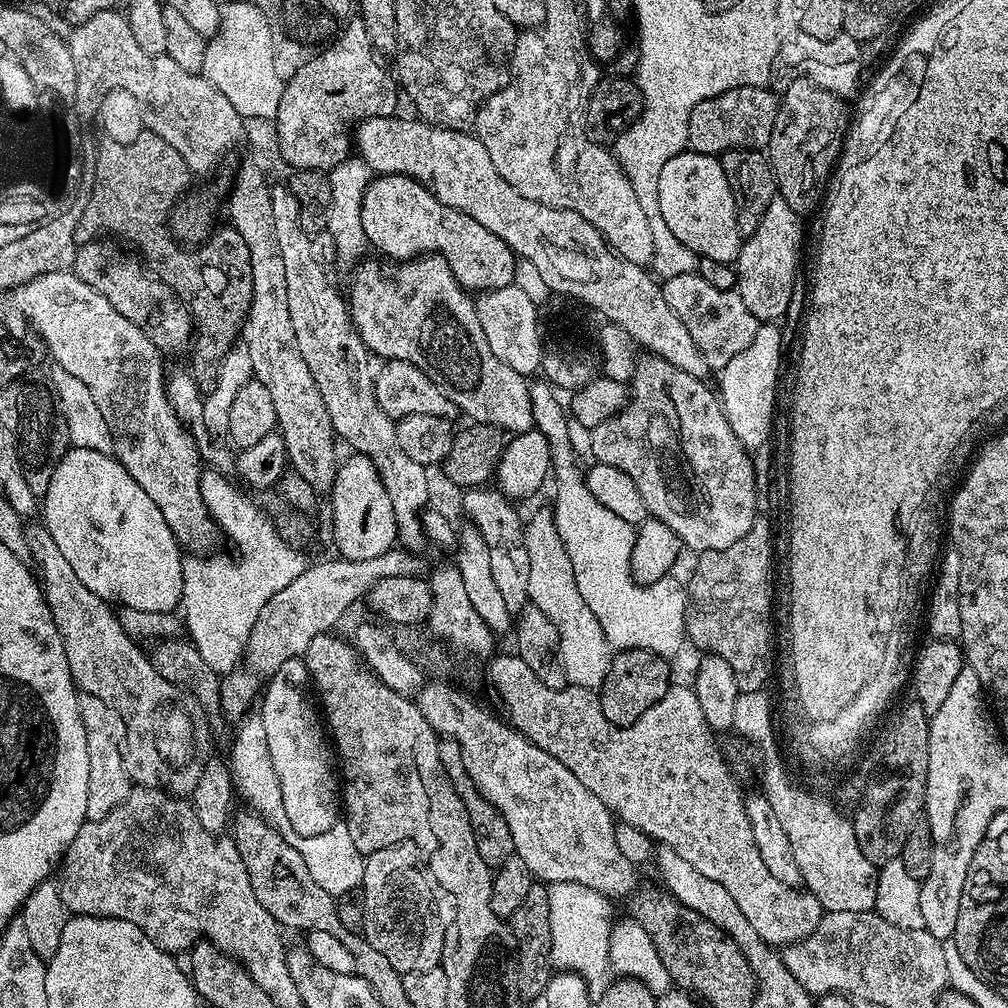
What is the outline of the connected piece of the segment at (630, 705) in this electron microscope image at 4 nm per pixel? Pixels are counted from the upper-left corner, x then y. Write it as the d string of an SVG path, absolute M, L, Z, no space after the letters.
M626 648L617 651L610 662L610 670L606 670L606 678L598 689L602 714L606 714L609 722L619 728L638 722L638 718L642 718L642 714L646 714L654 702L662 702L666 690L673 687L674 681L668 664L665 657L650 650Z

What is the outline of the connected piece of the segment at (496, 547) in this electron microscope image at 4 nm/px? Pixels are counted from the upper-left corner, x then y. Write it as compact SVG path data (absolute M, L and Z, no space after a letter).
M481 486L467 489L462 495L462 509L486 543L493 581L506 608L516 616L529 603L530 556L525 546L524 520L516 512L516 506L499 489L491 488L493 487Z

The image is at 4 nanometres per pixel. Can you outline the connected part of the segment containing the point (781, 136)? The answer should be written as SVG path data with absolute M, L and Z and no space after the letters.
M794 80L787 85L788 88L779 97L780 109L774 122L772 137L766 149L766 155L772 162L772 169L776 175L776 187L779 199L790 206L790 210L797 212L807 209L815 213L821 207L826 195L826 185L839 161L844 147L844 138L850 127L850 112L844 109L845 101L835 96L830 90L819 88L809 80Z

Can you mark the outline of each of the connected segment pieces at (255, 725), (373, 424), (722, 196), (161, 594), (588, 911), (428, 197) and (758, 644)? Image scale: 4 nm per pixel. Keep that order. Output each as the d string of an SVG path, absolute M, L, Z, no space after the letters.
M244 722L239 725L236 737L232 740L232 787L235 795L245 800L251 811L257 812L265 822L274 826L302 854L306 862L306 870L322 890L326 890L334 897L347 892L357 891L364 883L365 853L354 846L350 839L348 825L343 822L336 823L326 834L317 836L303 836L290 826L290 818L286 818L286 810L282 810L282 786L278 786L278 774L274 774L274 762L270 762L270 746L266 746L266 726L258 722Z
M287 187L271 189L270 214L274 214L274 238L278 238L278 247L285 266L287 305L290 308L291 325L294 326L298 349L301 350L306 364L313 374L314 382L321 392L326 411L330 414L332 430L341 441L349 444L353 453L370 458L382 478L386 504L392 507L392 516L396 519L396 532L400 535L399 543L409 550L419 549L420 543L425 543L426 537L421 524L422 510L428 508L425 465L414 462L405 454L396 438L396 425L393 417L387 416L376 401L376 377L374 364L370 359L367 346L352 327L352 313L348 311L348 301L343 295L336 293L334 285L328 281L322 265L316 261L316 252L312 249L313 237L302 230L302 222L298 218L298 198L288 191Z
M685 150L678 153L666 166L662 166L662 174L658 174L658 206L662 218L666 218L666 226L690 250L696 252L697 257L714 258L714 262L726 262L735 265L740 257L742 237L738 230L738 216L736 214L736 199L730 190L730 182L726 182L726 170L722 170L719 159L707 156L701 152Z
M69 447L68 453L64 455L62 462L58 462L58 466L54 470L54 478L50 478L50 486L42 498L42 512L43 508L42 523L45 528L50 530L50 538L54 538L58 550L62 550L66 562L70 562L70 570L74 570L74 574L78 574L78 582L82 582L82 586L86 586L86 590L90 590L90 594L98 594L98 598L107 600L109 605L140 611L175 613L181 607L182 574L185 562L181 546L174 538L170 526L166 526L166 518L162 518L162 510L158 510L158 506L154 506L150 494L146 494L146 490L142 490L142 486L138 486L138 482L134 482L134 478L130 478L130 474L120 465L120 461L116 459L115 455L98 450Z
M558 882L548 884L550 900L550 950L552 951L552 967L564 974L580 977L588 988L588 996L593 1002L600 1000L610 983L610 934L614 923L612 916L613 901L598 890L590 890L590 886L578 886L578 882Z
M380 174L368 185L366 194L362 198L360 207L362 218L362 230L366 234L369 245L375 244L400 244L400 260L415 260L416 257L425 254L435 254L446 258L450 270L454 270L454 278L469 293L483 294L493 292L496 288L513 287L512 279L518 259L511 247L498 238L496 234L490 234L482 222L474 222L470 214L462 214L442 202L429 188L423 188L416 180L408 176L393 176Z
M758 518L726 550L701 552L695 557L696 569L692 572L692 581L687 581L686 595L688 605L684 611L684 630L689 641L692 640L704 654L724 658L734 670L734 678L741 692L759 692L764 683L774 676L774 650L772 654L772 528Z

